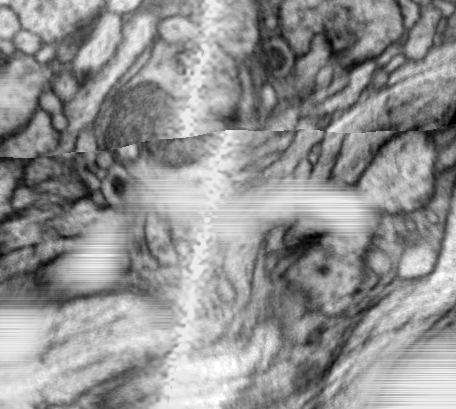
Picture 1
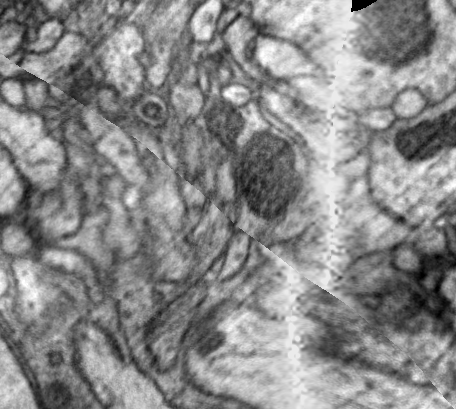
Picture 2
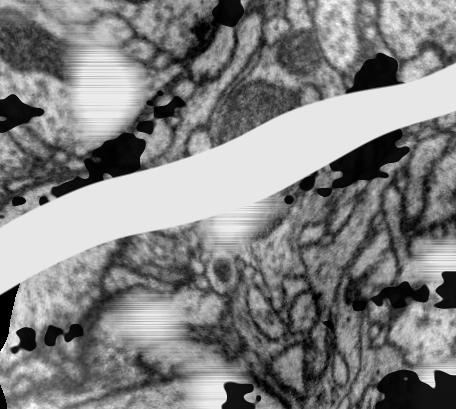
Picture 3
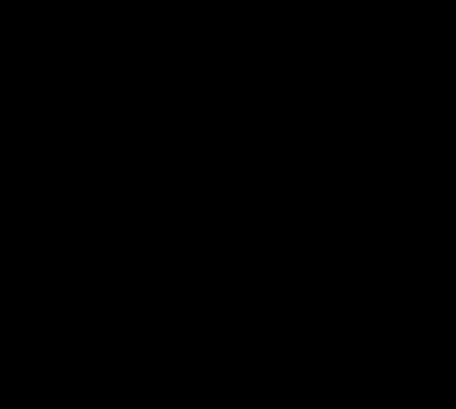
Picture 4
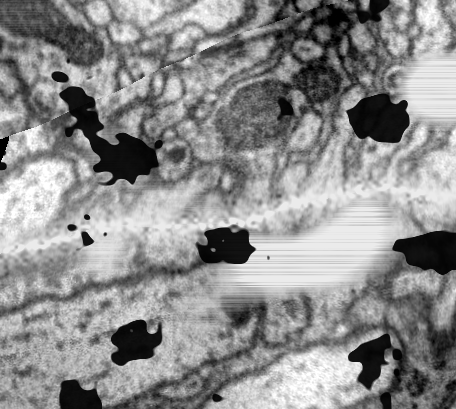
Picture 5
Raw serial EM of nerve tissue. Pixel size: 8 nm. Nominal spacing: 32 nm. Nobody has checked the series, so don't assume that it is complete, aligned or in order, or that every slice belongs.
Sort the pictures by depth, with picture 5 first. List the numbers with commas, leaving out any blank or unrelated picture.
5, 2, 1, 3

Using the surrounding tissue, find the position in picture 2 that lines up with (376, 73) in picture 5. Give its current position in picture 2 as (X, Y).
(173, 106)

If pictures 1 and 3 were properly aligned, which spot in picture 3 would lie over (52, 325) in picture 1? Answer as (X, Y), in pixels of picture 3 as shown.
(183, 391)

